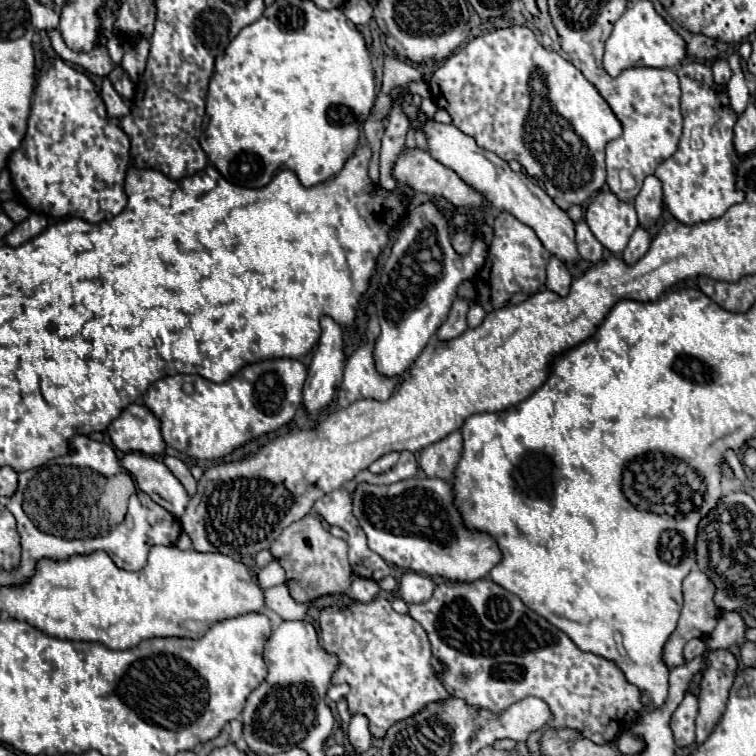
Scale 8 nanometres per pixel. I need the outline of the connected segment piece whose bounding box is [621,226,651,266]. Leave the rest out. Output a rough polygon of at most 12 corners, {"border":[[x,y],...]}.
{"border":[[641,226],[621,254],[631,266],[647,254],[649,232]]}

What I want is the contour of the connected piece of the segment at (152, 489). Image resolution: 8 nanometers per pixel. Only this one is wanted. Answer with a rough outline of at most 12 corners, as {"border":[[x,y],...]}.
{"border":[[131,452],[121,466],[175,518],[191,498],[161,460]]}

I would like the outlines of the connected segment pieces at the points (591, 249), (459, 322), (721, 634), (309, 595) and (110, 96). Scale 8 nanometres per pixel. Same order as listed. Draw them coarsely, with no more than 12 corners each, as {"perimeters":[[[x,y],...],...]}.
{"perimeters":[[[585,220],[575,224],[581,258],[599,264],[603,246]],[[457,298],[449,318],[437,330],[439,340],[453,340],[467,330],[469,302]],[[723,612],[707,636],[707,650],[743,646],[747,624],[739,612]],[[313,514],[269,550],[291,598],[309,602],[351,586],[347,542]],[[101,84],[101,98],[111,118],[129,114],[125,102],[111,84]]]}

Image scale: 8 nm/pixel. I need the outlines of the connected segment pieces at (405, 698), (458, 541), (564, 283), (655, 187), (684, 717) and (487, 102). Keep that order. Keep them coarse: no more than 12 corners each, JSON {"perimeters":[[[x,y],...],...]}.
{"perimeters":[[[383,598],[323,608],[321,646],[375,738],[451,696]],[[359,484],[369,548],[405,570],[475,582],[503,560],[463,524],[453,484]],[[555,256],[547,266],[547,290],[567,296],[571,274]],[[647,176],[635,198],[639,224],[653,228],[663,214],[663,186]],[[687,692],[671,718],[679,746],[695,740],[697,698]],[[527,26],[473,38],[429,90],[563,210],[623,126]]]}

